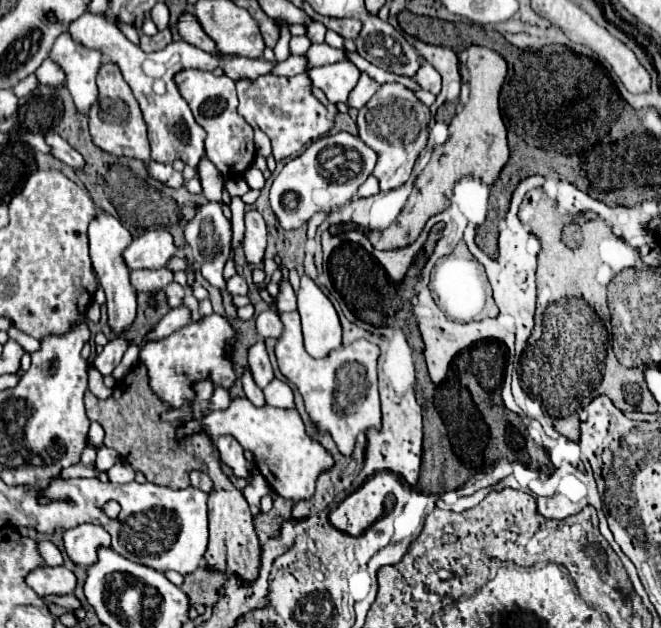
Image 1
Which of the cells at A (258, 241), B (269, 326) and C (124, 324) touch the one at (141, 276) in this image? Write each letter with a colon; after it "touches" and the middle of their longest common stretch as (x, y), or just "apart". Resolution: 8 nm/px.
A: apart
B: apart
C: touches (130, 281)

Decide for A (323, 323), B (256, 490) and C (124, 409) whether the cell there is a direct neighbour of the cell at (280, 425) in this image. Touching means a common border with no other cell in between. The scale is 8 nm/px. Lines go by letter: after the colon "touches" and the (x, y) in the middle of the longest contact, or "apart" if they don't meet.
A: apart
B: touches (266, 480)
C: touches (190, 435)

